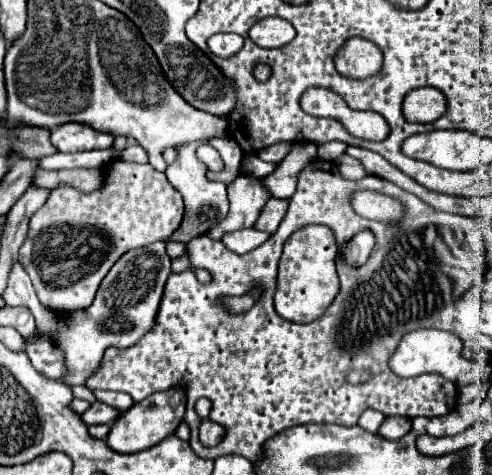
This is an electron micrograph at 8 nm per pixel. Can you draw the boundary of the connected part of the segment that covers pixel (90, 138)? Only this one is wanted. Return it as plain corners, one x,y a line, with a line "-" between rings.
63,124
51,132
51,142
59,152
79,152
79,150
101,150
111,148
111,134
95,132
85,124

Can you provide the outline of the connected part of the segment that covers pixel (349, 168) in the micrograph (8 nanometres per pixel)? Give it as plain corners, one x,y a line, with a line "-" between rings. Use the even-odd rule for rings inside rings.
343,154
339,160
337,160
337,166
341,170
341,174
347,178
347,180
361,180
367,176
363,164
359,160
353,160
351,156

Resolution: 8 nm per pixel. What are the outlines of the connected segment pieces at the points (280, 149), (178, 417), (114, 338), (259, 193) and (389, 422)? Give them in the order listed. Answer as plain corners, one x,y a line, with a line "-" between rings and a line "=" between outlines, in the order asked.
277,142
277,144
269,146
269,148
263,148
263,150
259,152
259,156
261,156
265,162
279,164
279,162
287,156
289,150
291,150
291,144
289,144
289,142
=
183,384
179,388
167,388
165,392
155,392
153,396
147,396
145,400
133,404
127,412
123,412
115,420
107,436
107,444
111,450
121,452
121,454
141,452
145,448
159,444
169,434
173,434
177,426
183,422
183,414
185,414
185,386
=
161,240
155,244
149,244
145,248
133,248
131,252
125,252
109,270
109,274
103,278
97,296
93,304
83,312
73,314
53,314
41,306
37,300
37,294
33,290
33,284
29,280
29,274
19,266
13,264
7,280
7,288
3,292
3,300
9,306
27,306
37,326
65,352
65,362
69,368
69,374
63,378
65,384
85,384
93,372
99,370
103,354
107,348
129,348
145,336
155,324
155,316
159,312
159,302
163,296
163,286
167,282
167,276
171,274
171,258
165,252
169,240
=
239,175
229,184
229,213
227,218
209,232
211,238
219,238
225,232
233,232
239,228
251,228
257,222
257,216
269,200
269,190
261,182
250,183
248,177
=
387,416
381,428
377,430
379,436
389,440
399,440
411,430
411,419
405,416

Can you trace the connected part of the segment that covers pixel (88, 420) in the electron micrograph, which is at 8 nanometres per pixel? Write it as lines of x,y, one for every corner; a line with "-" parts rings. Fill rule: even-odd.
95,402
95,404
89,406
87,412
81,414
81,420
83,420
87,426
91,426
91,424
109,424
109,422
113,422
117,416
119,416
119,412
117,412
115,408
107,406
107,404
103,404
103,402

